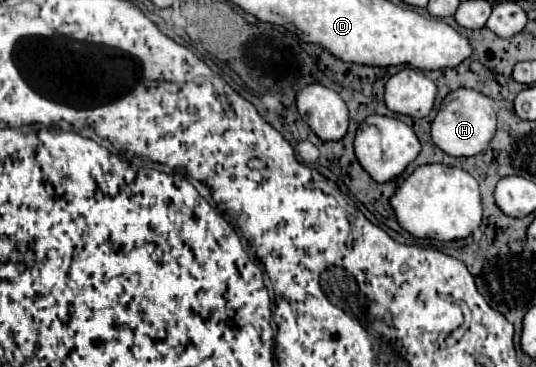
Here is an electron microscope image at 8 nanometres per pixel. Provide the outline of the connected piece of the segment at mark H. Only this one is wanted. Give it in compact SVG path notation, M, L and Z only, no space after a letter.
M455 89L445 99L431 123L433 143L453 157L469 157L481 153L495 135L495 109L493 101L473 89Z

